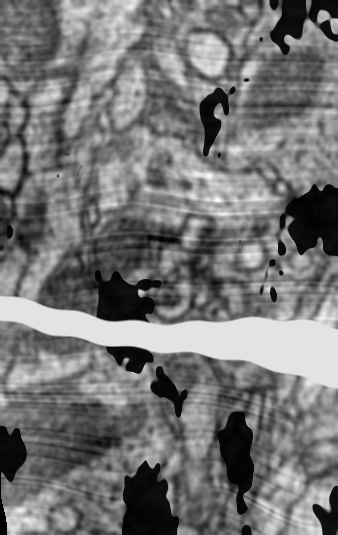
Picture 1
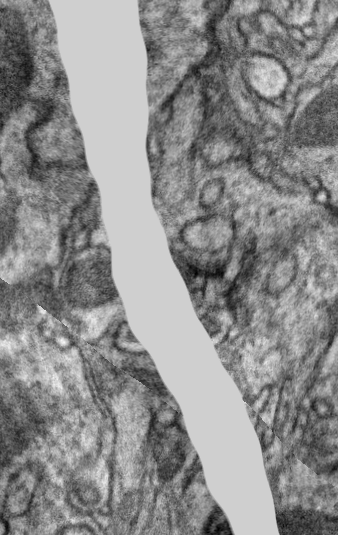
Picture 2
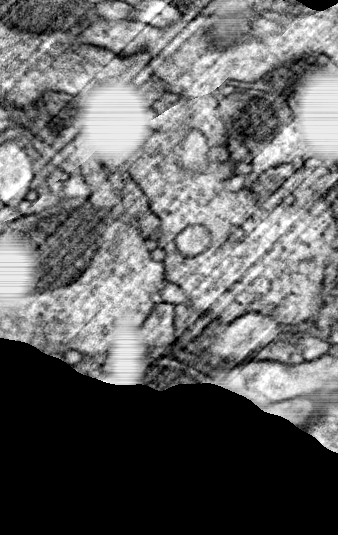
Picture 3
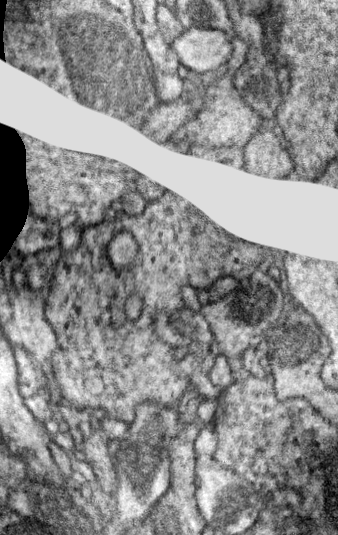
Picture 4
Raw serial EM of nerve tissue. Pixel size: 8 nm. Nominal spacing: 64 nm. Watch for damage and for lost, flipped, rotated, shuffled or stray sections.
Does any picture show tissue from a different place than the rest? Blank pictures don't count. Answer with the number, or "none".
none

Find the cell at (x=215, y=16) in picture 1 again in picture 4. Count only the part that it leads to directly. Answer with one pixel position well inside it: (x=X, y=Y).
(x=203, y=9)

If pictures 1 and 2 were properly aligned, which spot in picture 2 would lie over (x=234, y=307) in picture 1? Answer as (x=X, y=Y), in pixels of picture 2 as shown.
(x=259, y=338)

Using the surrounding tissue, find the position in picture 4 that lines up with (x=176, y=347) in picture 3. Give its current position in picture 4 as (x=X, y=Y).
(x=16, y=260)

